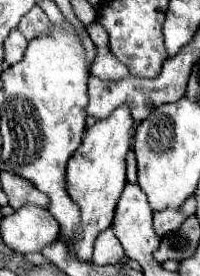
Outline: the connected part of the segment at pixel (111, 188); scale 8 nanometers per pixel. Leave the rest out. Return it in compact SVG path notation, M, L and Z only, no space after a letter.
M121 106L113 110L107 118L97 120L95 126L87 128L87 134L73 152L73 156L67 162L67 190L69 196L73 196L73 202L77 202L81 210L81 238L77 242L67 242L69 254L73 254L77 260L91 260L93 254L93 242L95 238L111 226L113 212L117 206L117 200L121 196L121 190L127 182L125 178L125 154L131 148L131 128L133 118L129 114L127 106Z

